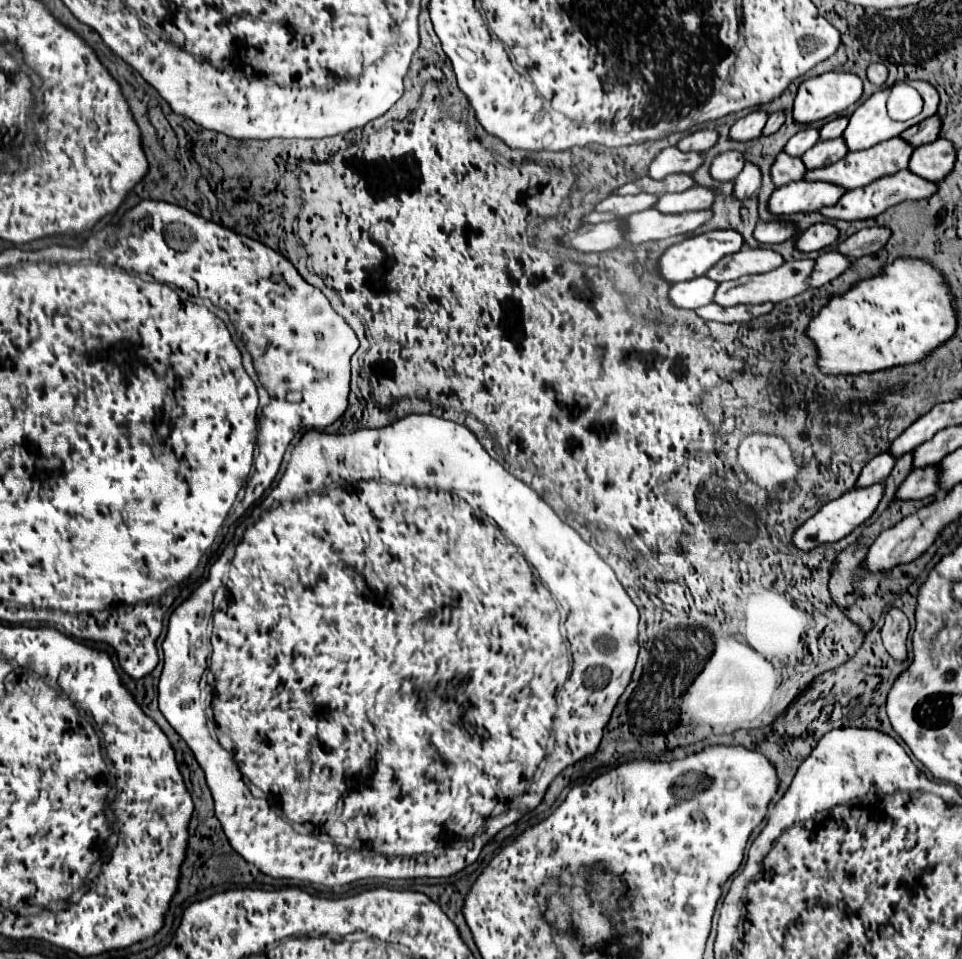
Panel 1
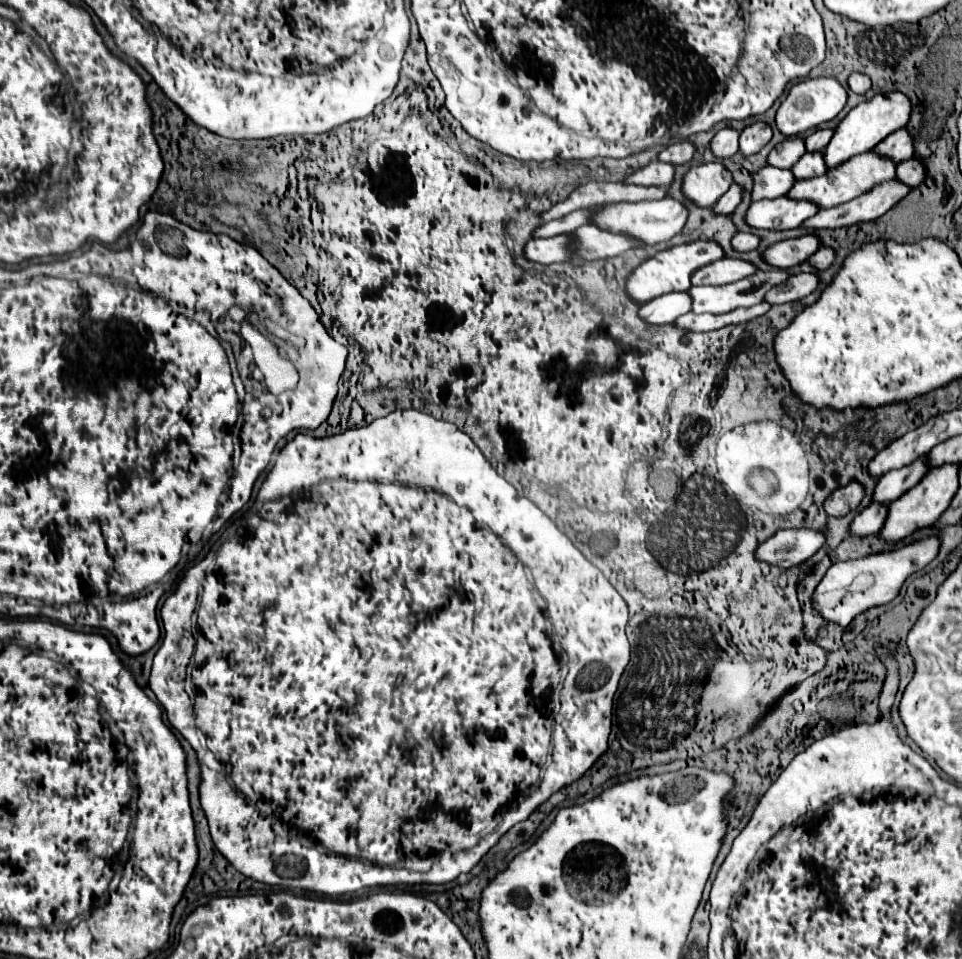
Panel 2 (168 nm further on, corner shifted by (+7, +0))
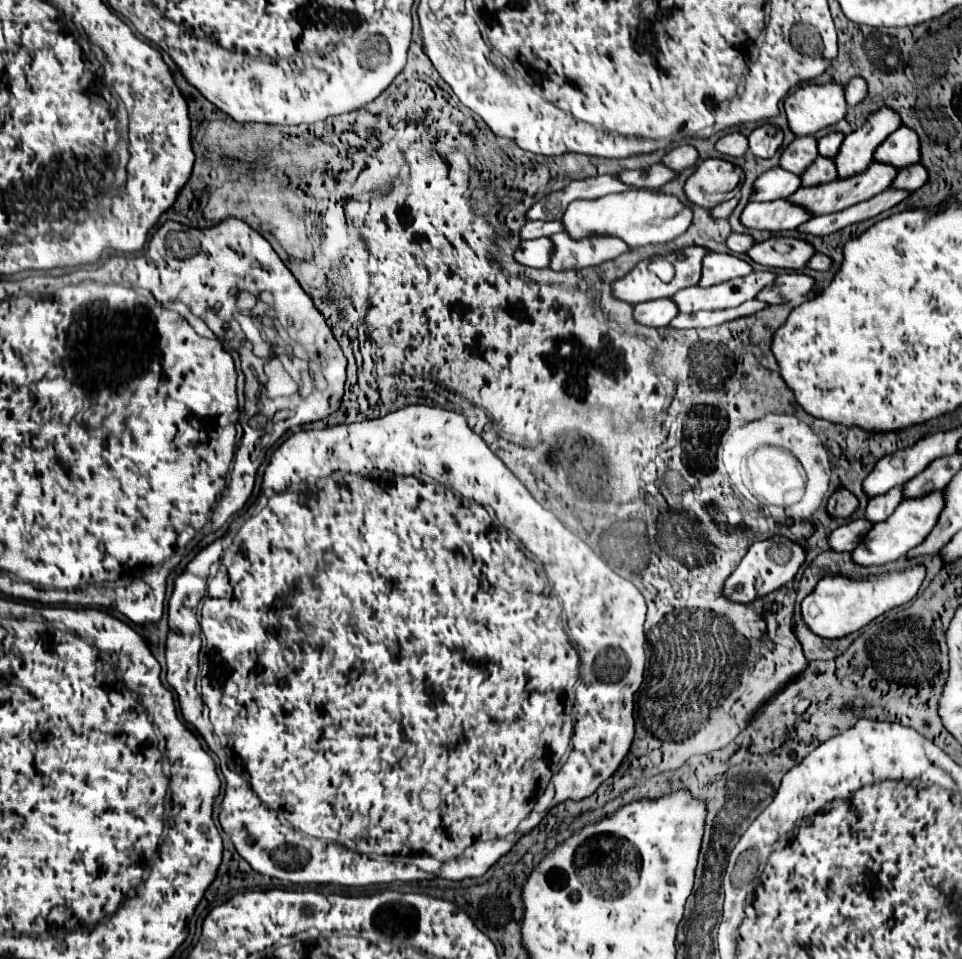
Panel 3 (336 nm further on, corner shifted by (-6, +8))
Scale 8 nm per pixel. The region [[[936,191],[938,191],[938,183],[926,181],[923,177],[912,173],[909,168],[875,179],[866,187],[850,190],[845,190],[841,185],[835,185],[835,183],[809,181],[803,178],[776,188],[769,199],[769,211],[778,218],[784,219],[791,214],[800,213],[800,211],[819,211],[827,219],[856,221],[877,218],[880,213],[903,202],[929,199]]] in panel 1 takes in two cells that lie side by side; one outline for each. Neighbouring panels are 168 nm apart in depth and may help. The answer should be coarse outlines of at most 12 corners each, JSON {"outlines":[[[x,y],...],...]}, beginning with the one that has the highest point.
{"outlines":[[[907,168],[846,190],[823,207],[827,219],[877,218],[903,202],[929,199],[938,183]],[[803,178],[776,188],[769,211],[784,219],[837,203],[841,185]]]}

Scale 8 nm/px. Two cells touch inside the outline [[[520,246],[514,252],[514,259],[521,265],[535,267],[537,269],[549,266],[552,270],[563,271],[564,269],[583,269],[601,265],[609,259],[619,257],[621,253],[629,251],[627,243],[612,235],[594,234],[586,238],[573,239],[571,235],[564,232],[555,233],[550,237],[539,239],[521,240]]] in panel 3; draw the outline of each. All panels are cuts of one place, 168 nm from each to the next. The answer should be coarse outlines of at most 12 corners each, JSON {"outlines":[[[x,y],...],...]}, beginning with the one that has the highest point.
{"outlines":[[[551,235],[555,271],[601,265],[629,251],[612,235]],[[550,237],[521,240],[514,259],[539,269],[551,263]]]}

